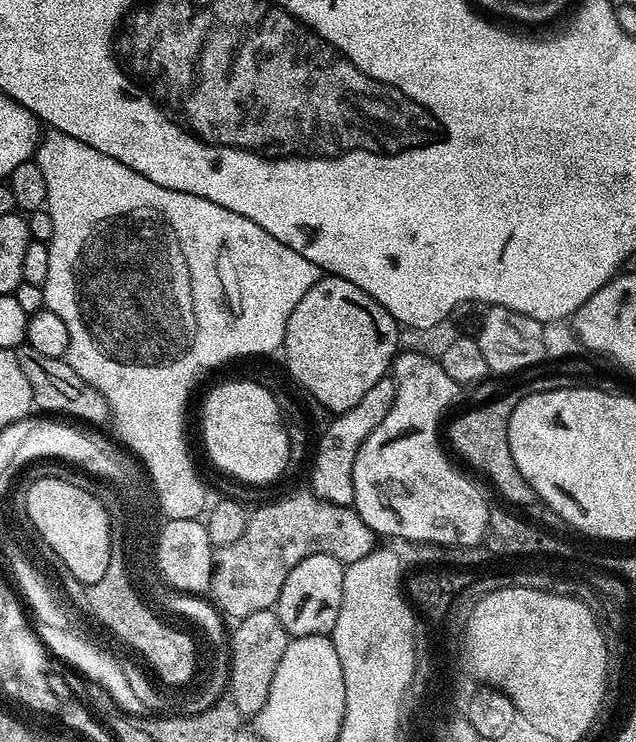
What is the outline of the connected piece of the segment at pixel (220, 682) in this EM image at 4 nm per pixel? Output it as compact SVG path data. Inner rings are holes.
M136 586L134 593L136 600L144 606L145 613L152 616L158 624L163 628L178 630L178 634L184 636L192 647L192 666L191 671L183 675L180 679L167 680L164 673L157 668L152 672L153 684L146 680L140 684L141 690L139 691L141 698L144 701L144 718L152 720L154 716L158 716L162 720L200 720L206 716L207 711L216 704L218 699L224 696L230 680L230 654L228 651L228 644L226 641L226 628L222 626L224 622L221 613L213 608L213 605L207 600L204 601L203 597L178 592L176 589L168 588L161 598L156 596L154 598L144 595L143 589Z

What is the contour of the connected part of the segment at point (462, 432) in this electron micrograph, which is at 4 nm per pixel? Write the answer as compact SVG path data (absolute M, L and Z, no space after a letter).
M500 396L489 404L480 404L461 416L456 416L446 424L446 440L452 443L451 451L461 456L476 472L481 472L490 483L496 487L496 492L504 500L509 500L518 507L527 509L537 503L536 492L522 478L522 470L518 470L514 463L514 454L510 454L510 438L508 427L510 426L510 414L514 414L514 406L517 397Z

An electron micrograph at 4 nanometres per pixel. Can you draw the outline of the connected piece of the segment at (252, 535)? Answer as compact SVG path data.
M310 490L292 492L273 504L253 507L242 538L215 549L210 596L225 617L233 616L233 621L238 622L250 614L258 614L258 610L275 609L286 574L302 558L330 554L330 558L347 566L358 562L358 558L366 558L377 544L376 533L362 522L355 507L331 504Z

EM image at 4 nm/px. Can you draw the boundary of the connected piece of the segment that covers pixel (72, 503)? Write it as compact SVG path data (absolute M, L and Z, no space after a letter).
M46 477L41 480L33 480L27 485L28 490L23 493L29 520L36 536L45 545L52 547L52 552L68 567L68 572L76 580L81 580L81 585L91 586L106 573L107 563L111 554L111 526L104 502L100 500L95 491L88 488L78 489L69 482L54 477Z

